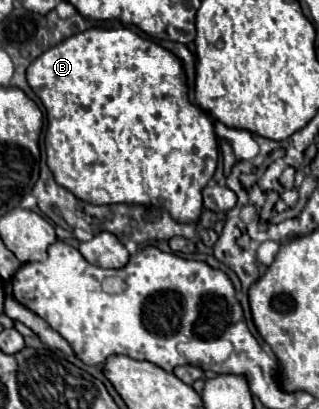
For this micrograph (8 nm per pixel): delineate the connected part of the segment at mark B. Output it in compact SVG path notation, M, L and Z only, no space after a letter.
M91 27L83 33L77 33L55 47L47 49L41 53L29 67L27 67L27 83L35 91L35 95L41 99L43 107L47 109L47 133L45 133L45 151L47 151L47 165L49 171L53 173L55 181L71 191L77 199L85 203L95 203L95 205L111 205L111 203L127 203L127 205L155 205L163 207L169 211L169 215L177 223L197 223L203 211L203 201L201 201L201 191L207 185L207 181L213 177L215 167L217 167L217 137L213 131L213 121L211 117L195 107L189 97L187 97L187 85L185 85L185 75L181 61L163 49L161 45L143 39L141 35L133 33L127 27L121 29L99 29Z

